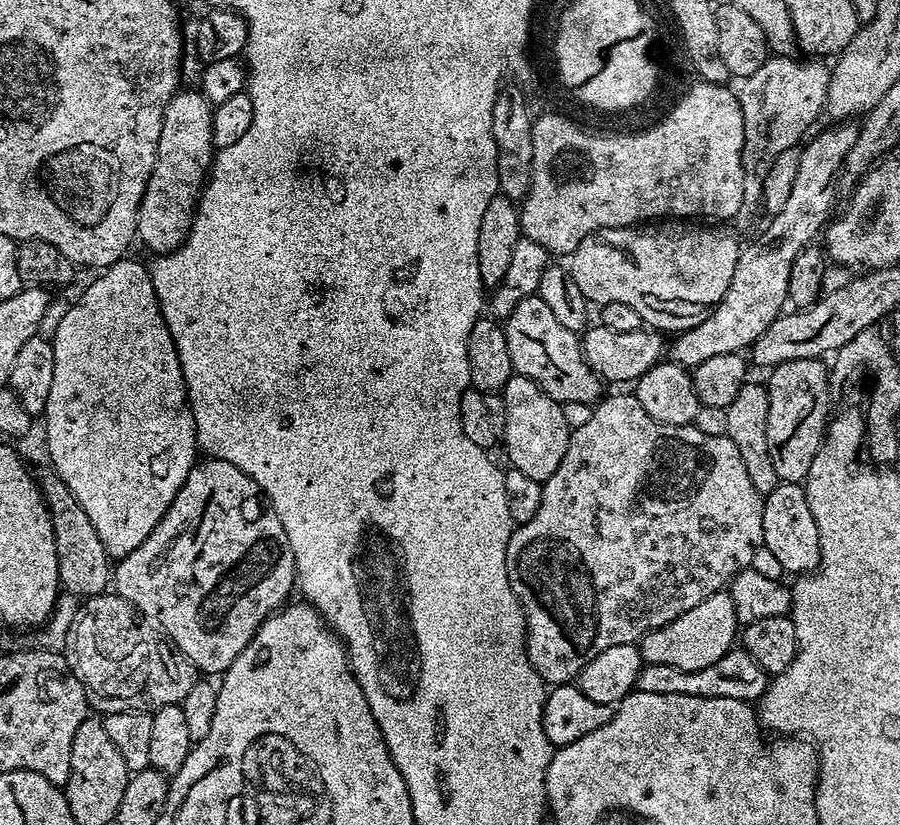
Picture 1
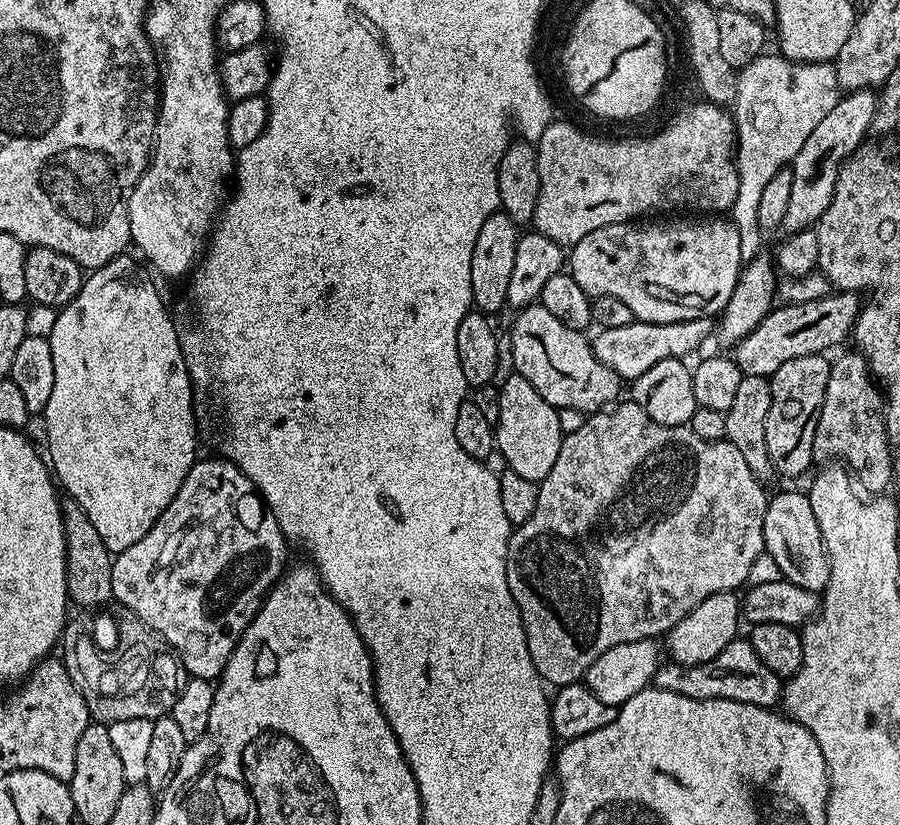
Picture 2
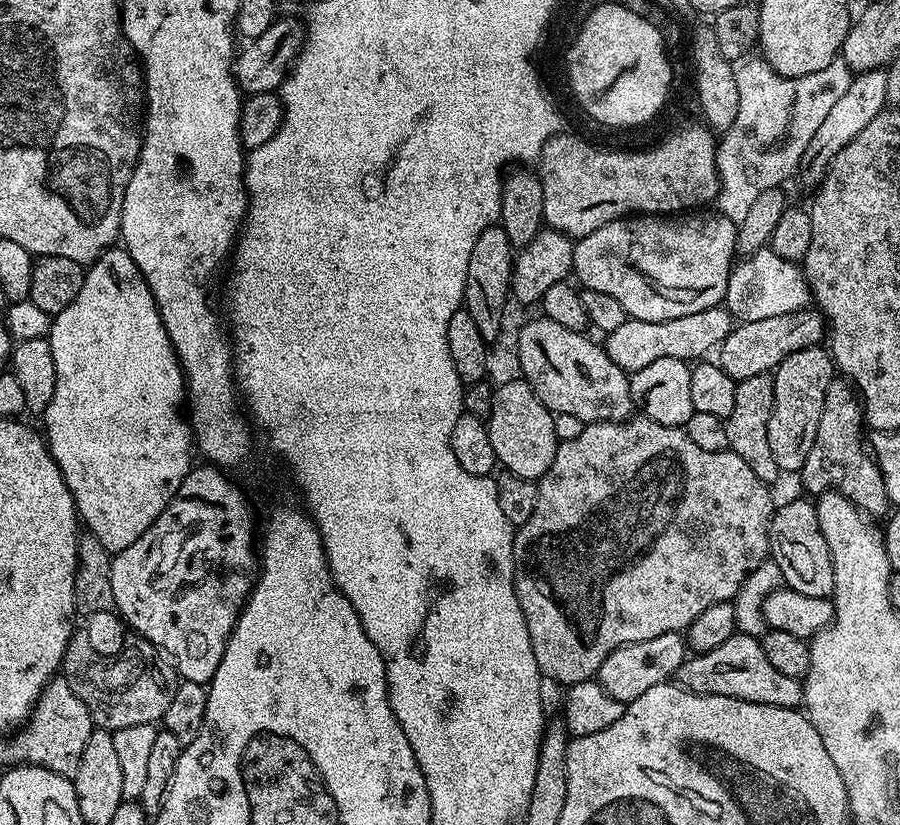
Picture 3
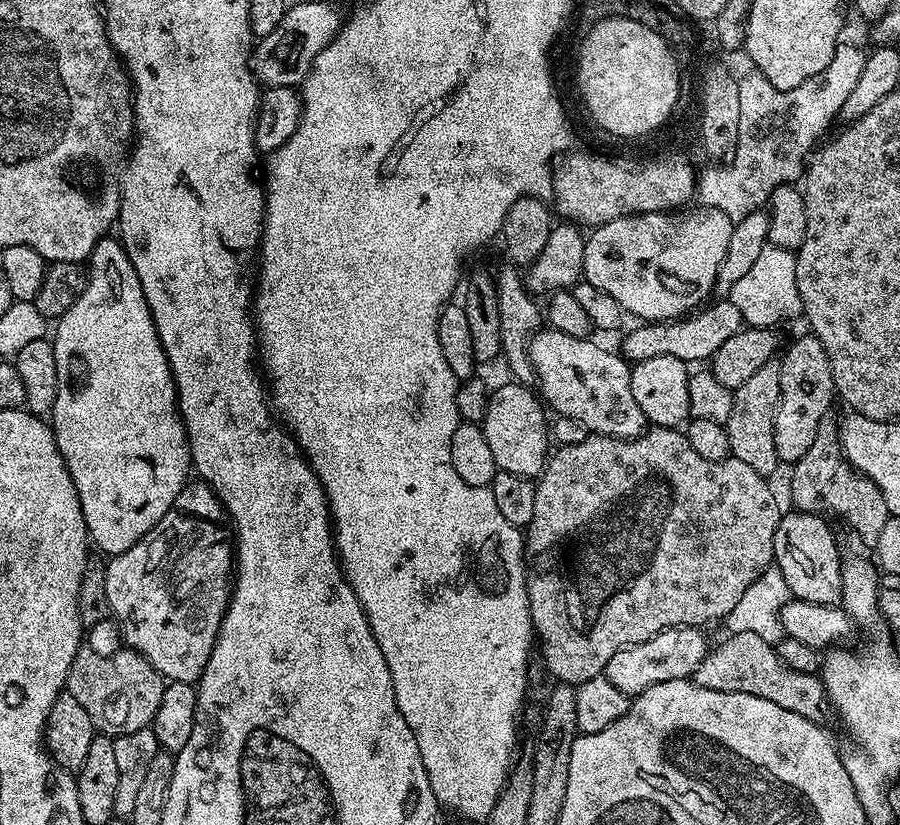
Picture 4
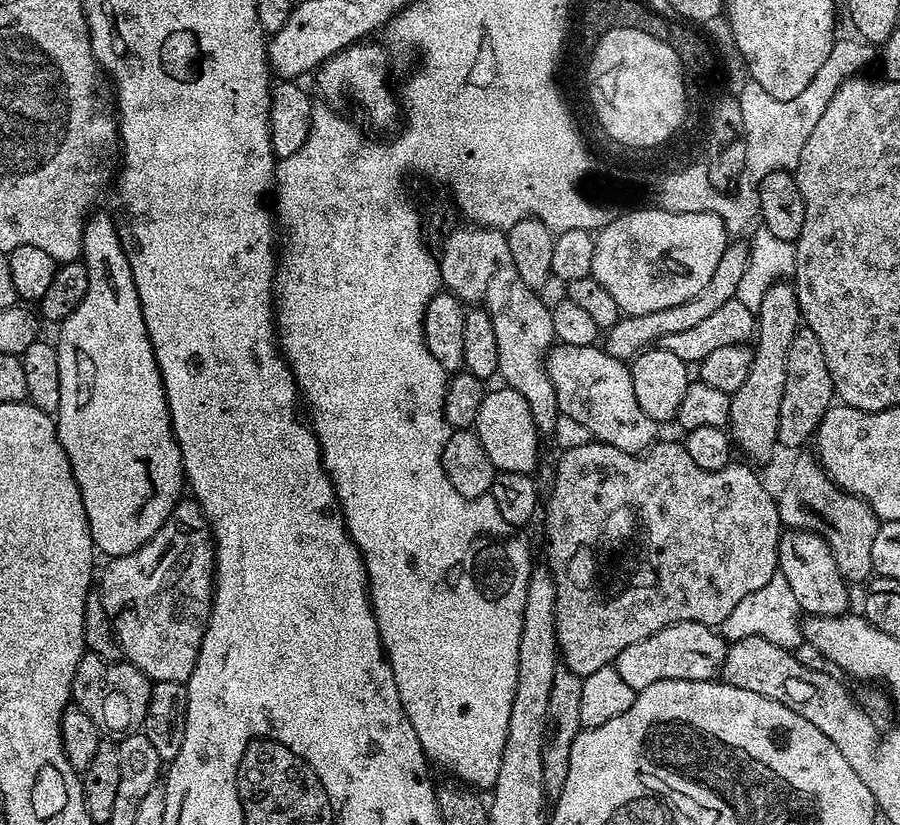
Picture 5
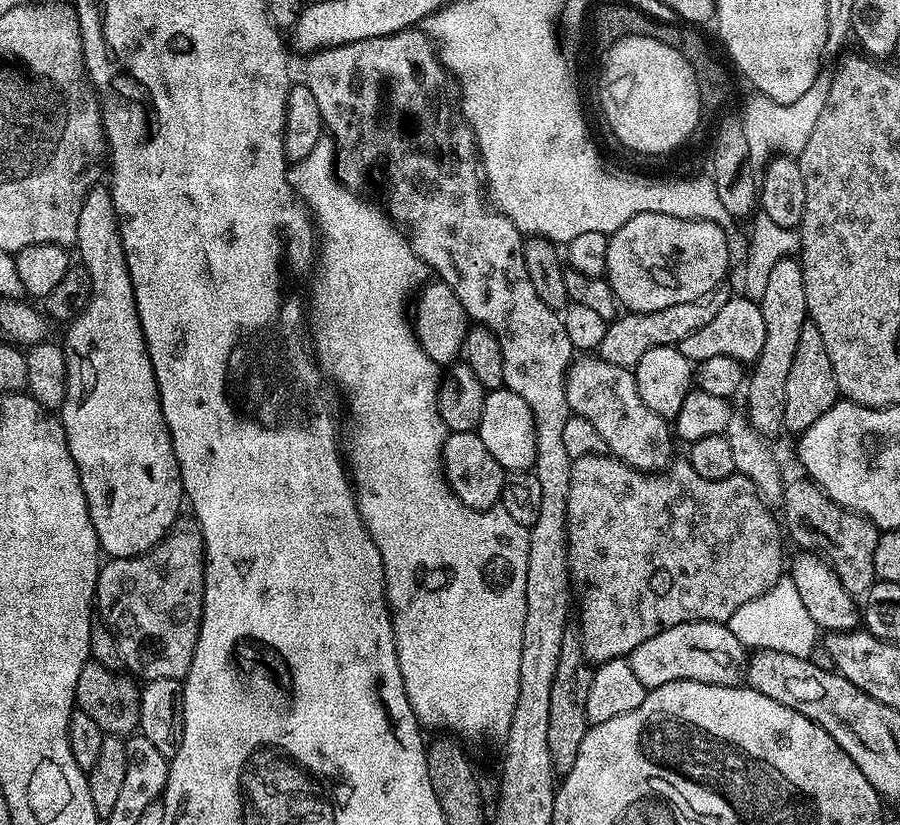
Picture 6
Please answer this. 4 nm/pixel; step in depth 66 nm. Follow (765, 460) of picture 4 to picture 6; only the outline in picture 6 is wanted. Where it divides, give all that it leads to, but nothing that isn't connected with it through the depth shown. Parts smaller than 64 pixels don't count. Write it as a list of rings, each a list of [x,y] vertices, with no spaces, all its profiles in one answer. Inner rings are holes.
[[[791,255],[776,262],[770,269],[769,277],[766,281],[766,288],[758,301],[762,310],[762,322],[766,328],[766,342],[762,342],[762,354],[751,365],[750,375],[746,380],[746,392],[748,388],[748,409],[746,415],[752,423],[752,429],[758,435],[765,438],[781,435],[784,426],[784,401],[782,398],[786,394],[786,374],[790,374],[790,362],[794,362],[794,349],[798,347],[798,334],[802,334],[802,326],[809,323],[808,307],[806,306],[806,286],[802,282],[802,266],[799,259]],[[764,396],[776,396],[776,401],[772,404],[772,412],[767,412],[760,403]]]

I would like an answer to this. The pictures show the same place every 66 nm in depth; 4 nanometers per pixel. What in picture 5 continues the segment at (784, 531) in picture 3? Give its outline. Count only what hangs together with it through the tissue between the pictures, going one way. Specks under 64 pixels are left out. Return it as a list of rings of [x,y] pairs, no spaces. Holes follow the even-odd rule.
[[[801,528],[785,531],[780,538],[778,558],[779,575],[790,582],[790,590],[794,590],[794,598],[798,598],[801,613],[809,616],[842,616],[849,611],[849,585],[834,562],[830,546],[818,534],[803,532]]]

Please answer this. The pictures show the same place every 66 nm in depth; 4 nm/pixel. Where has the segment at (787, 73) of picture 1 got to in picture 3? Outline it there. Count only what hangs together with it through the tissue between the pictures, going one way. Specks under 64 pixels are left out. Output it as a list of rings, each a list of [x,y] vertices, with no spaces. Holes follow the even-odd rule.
[[[763,58],[752,59],[743,61],[736,68],[738,113],[730,128],[719,139],[716,150],[716,168],[720,176],[720,193],[716,202],[717,205],[720,204],[721,215],[737,224],[746,218],[747,212],[754,206],[755,199],[763,191],[781,187],[782,182],[799,171],[801,156],[809,146],[810,139],[814,138],[815,131],[822,126],[827,112],[846,94],[854,75],[842,58],[832,60],[825,70],[799,75],[798,78],[778,74]]]

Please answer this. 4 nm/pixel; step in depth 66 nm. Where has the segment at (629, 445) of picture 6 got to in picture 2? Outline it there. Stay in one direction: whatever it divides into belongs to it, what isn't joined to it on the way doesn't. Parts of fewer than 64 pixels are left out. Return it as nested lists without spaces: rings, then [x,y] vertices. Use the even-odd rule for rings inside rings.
[[[537,302],[527,304],[519,309],[512,320],[512,333],[508,336],[508,344],[512,347],[512,364],[515,375],[526,378],[550,406],[557,410],[578,410],[591,414],[615,405],[621,399],[620,377],[610,370],[610,366],[602,366],[592,352],[589,337],[584,332],[570,330],[570,326],[562,326],[550,310],[546,310]]]

